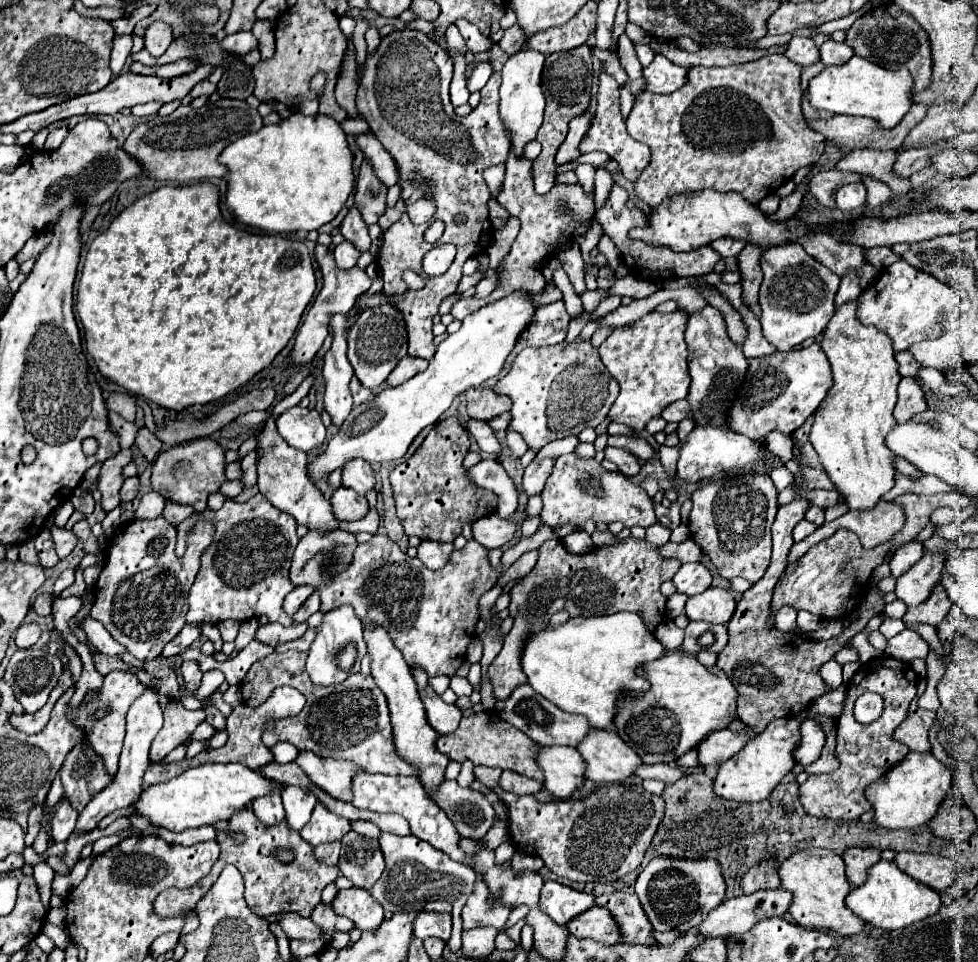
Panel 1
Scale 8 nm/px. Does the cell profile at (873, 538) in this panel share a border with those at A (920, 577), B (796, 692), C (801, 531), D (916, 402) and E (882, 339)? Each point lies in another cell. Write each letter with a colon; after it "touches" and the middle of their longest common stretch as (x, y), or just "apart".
A: apart
B: touches (789, 552)
C: touches (807, 536)
D: apart
E: touches (866, 508)

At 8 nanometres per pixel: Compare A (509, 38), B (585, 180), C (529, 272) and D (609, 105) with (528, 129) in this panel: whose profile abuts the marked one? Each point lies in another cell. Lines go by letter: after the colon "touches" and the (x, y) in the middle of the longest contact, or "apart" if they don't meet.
A: touches (513, 54)
B: apart
C: touches (516, 155)
D: apart

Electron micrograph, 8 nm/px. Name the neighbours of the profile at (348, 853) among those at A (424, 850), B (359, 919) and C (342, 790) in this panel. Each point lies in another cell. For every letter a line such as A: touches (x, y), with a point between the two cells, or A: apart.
A: touches (384, 863)
B: touches (361, 887)
C: apart

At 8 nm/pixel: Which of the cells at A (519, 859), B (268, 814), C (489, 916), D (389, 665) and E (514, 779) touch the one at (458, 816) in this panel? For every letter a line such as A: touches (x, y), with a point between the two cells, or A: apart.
A: apart
B: apart
C: apart
D: touches (437, 787)
E: apart

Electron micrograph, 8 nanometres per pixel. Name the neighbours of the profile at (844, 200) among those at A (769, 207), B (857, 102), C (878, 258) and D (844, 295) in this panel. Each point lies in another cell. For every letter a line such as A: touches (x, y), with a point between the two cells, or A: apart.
A: apart
B: apart
C: apart
D: apart

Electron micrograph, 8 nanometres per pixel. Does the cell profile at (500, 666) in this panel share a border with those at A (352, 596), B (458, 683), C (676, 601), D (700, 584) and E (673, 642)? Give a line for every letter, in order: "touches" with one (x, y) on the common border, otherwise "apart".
A: touches (546, 540)
B: apart
C: touches (666, 608)
D: touches (677, 571)
E: touches (659, 623)

